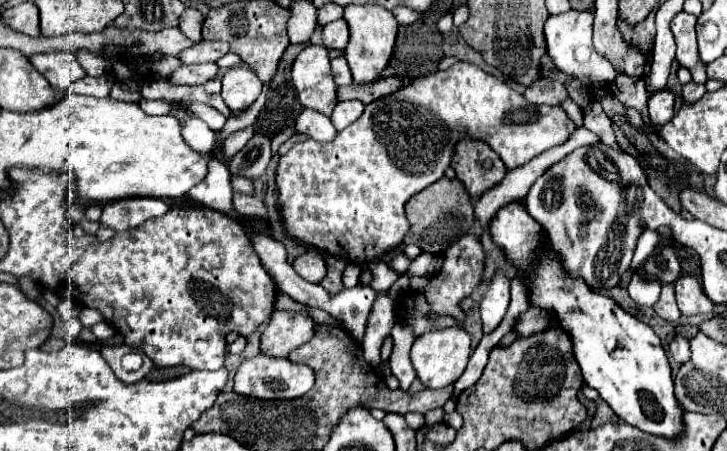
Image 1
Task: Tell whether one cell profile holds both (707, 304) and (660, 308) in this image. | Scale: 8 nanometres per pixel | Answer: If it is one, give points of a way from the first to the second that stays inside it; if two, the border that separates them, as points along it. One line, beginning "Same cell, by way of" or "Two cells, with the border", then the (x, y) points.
Two cells, with the border (674, 285), (675, 297), (681, 315)

